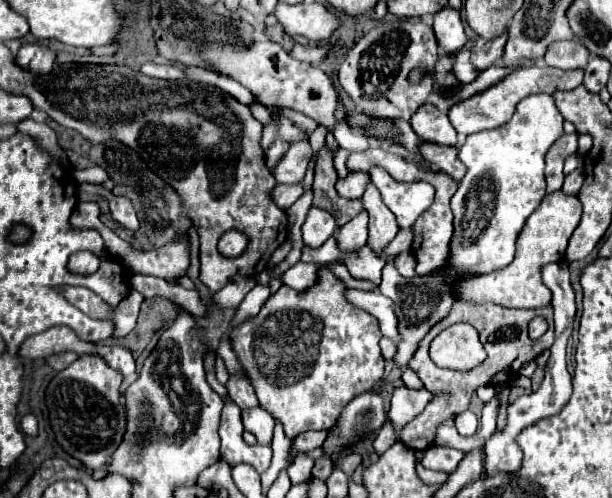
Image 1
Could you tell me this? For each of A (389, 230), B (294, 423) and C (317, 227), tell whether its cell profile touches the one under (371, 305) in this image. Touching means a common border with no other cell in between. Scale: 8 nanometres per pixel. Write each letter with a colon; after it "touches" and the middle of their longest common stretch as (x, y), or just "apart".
A: apart
B: touches (364, 309)
C: apart

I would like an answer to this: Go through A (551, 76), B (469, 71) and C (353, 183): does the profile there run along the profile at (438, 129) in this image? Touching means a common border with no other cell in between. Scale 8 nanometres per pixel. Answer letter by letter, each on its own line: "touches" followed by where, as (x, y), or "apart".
A: touches (451, 124)
B: apart
C: apart

